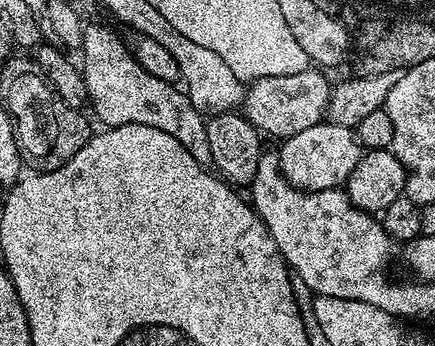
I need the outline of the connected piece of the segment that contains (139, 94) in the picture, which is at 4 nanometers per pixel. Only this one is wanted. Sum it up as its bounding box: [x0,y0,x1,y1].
[79,23,211,165]

